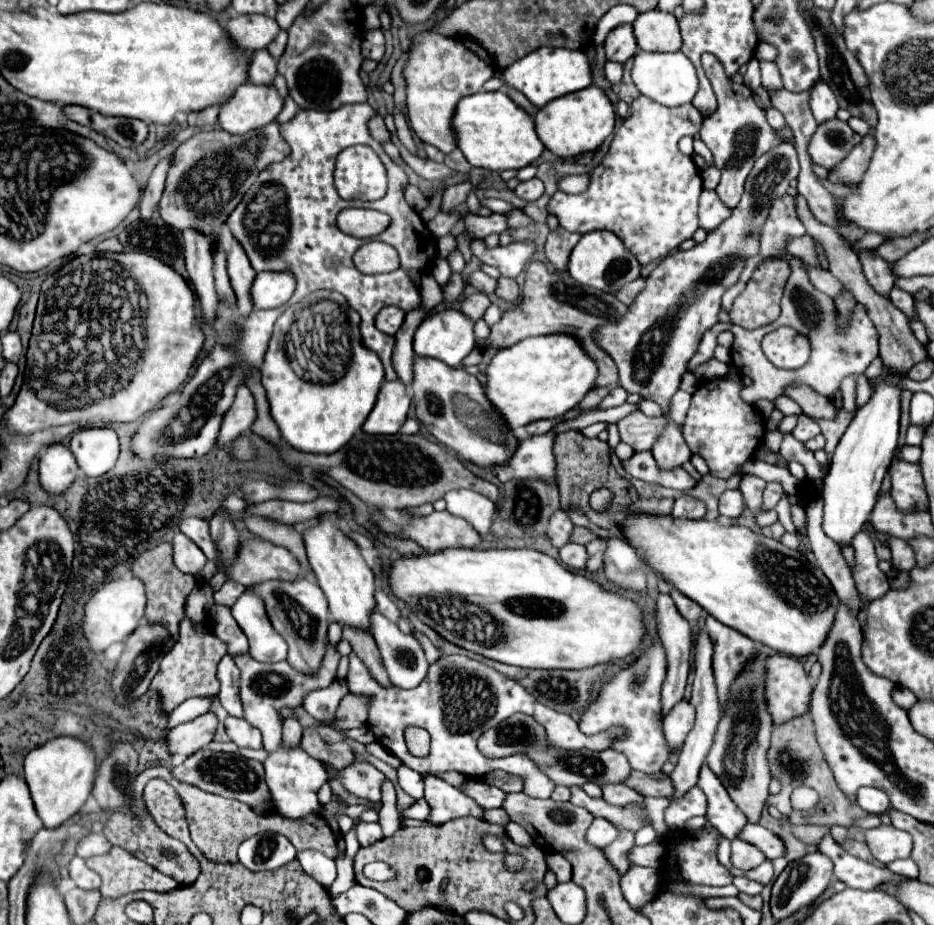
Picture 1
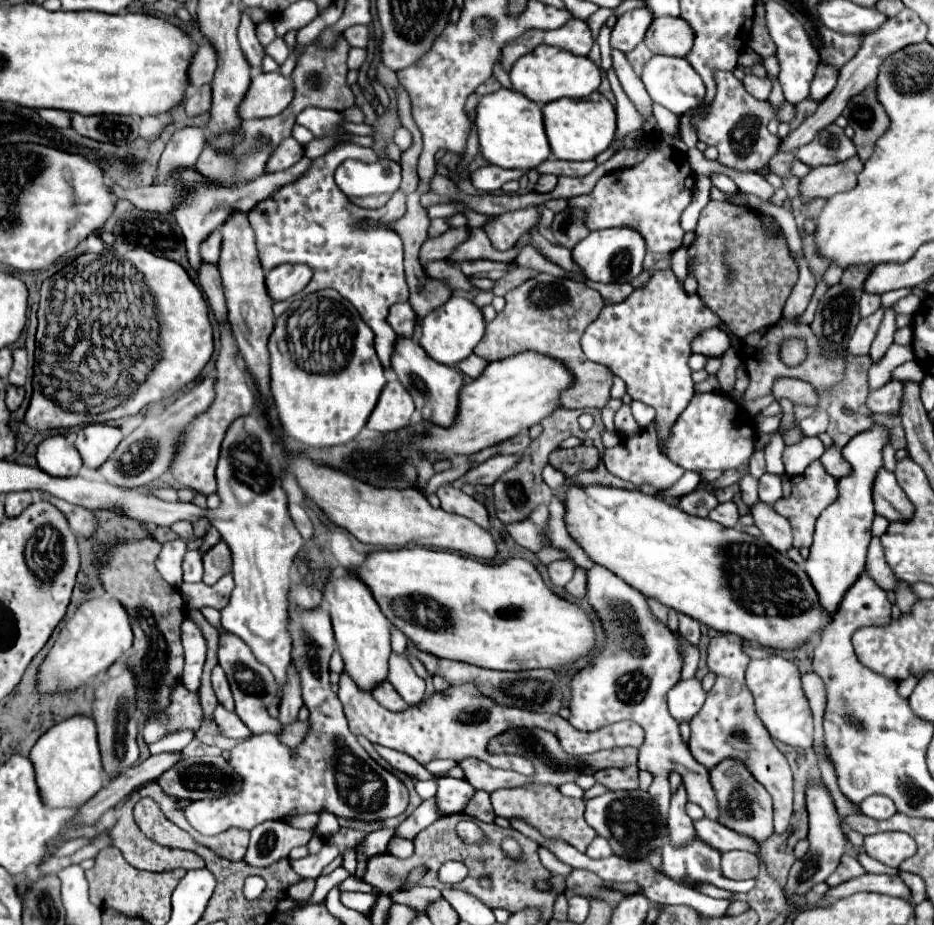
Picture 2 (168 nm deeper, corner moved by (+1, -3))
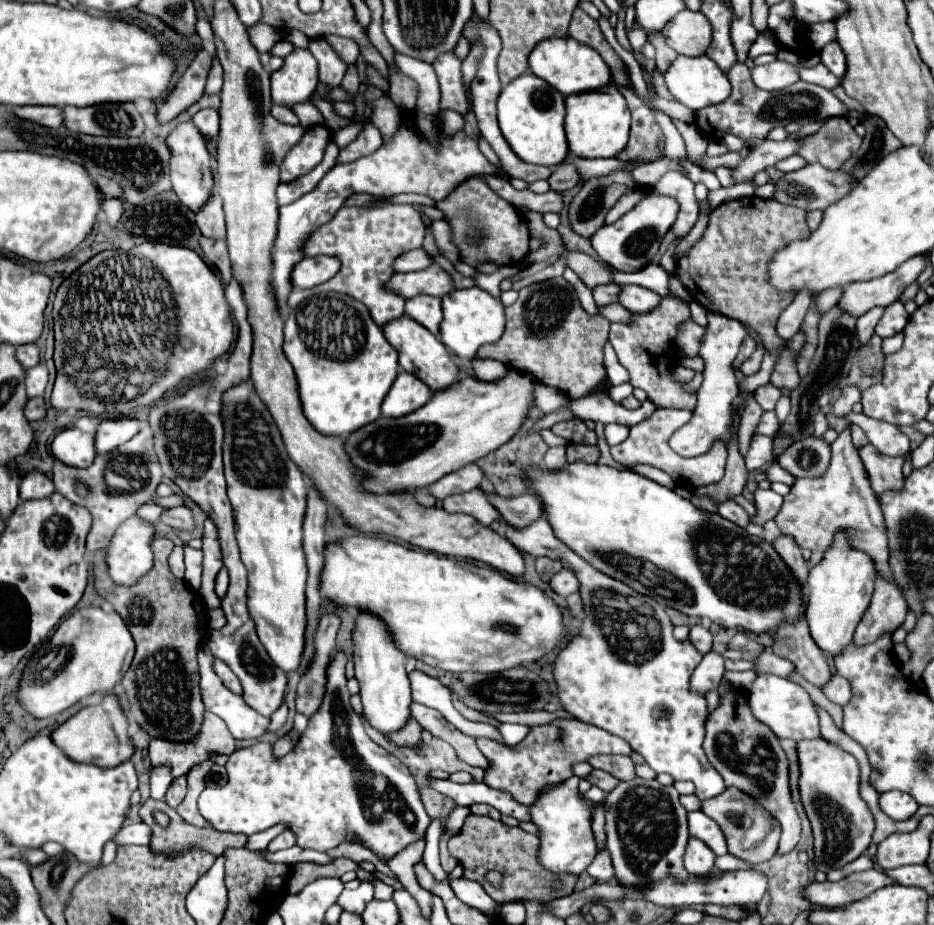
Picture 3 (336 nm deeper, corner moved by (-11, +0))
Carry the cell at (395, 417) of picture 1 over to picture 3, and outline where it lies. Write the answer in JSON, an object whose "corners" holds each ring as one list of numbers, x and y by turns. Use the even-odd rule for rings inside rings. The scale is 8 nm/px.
{"corners":[[399,372,397,380,393,382,389,394,383,400,381,414,385,418,401,418,425,406,429,398,431,398,431,390,417,376]]}

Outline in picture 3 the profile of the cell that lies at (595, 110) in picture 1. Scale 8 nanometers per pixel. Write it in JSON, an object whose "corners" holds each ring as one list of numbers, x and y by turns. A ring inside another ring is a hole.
{"corners":[[605,86,597,92,581,92,565,98,565,134,569,152,579,158,613,158,617,156,629,138,629,108,625,98,615,86]]}

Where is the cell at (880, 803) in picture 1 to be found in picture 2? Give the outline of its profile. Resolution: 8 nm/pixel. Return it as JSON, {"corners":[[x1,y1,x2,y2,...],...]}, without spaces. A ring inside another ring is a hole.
{"corners":[[871,795,871,797,863,799,859,807,861,807,861,811,863,811,865,815,869,815,869,817,873,817,873,819,879,819,879,821,889,819,891,815,897,813,897,807,895,807,893,799,885,797,885,795]]}

